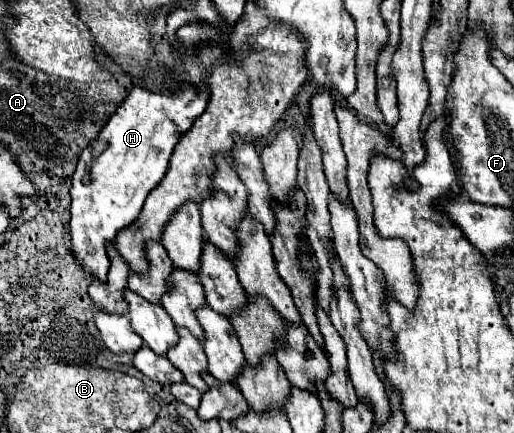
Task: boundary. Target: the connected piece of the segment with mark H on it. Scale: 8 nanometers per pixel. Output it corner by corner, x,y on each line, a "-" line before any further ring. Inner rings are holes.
204,86
200,92
184,88
178,94
154,94
134,88
110,116
98,138
82,150
70,188
70,234
74,258
84,270
94,274
94,278
106,282
110,270
108,244
114,244
116,234
124,226
134,224
146,196
164,178
176,142
206,108
206,90
-
96,142
108,142
108,146
102,154
92,156

